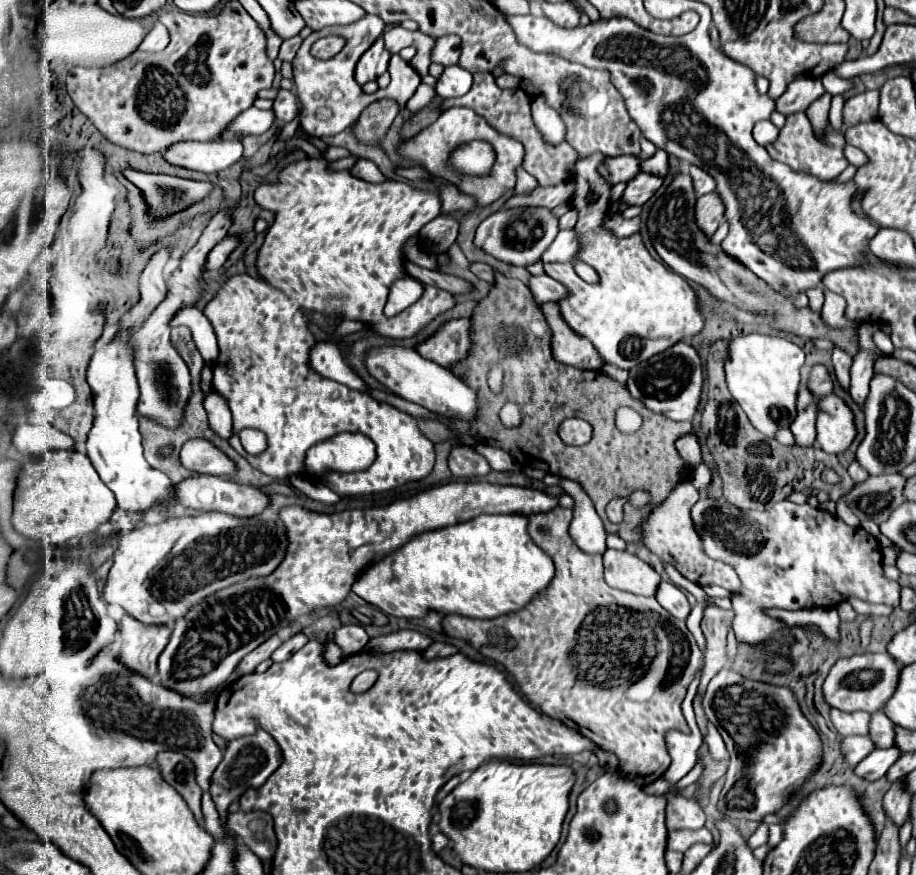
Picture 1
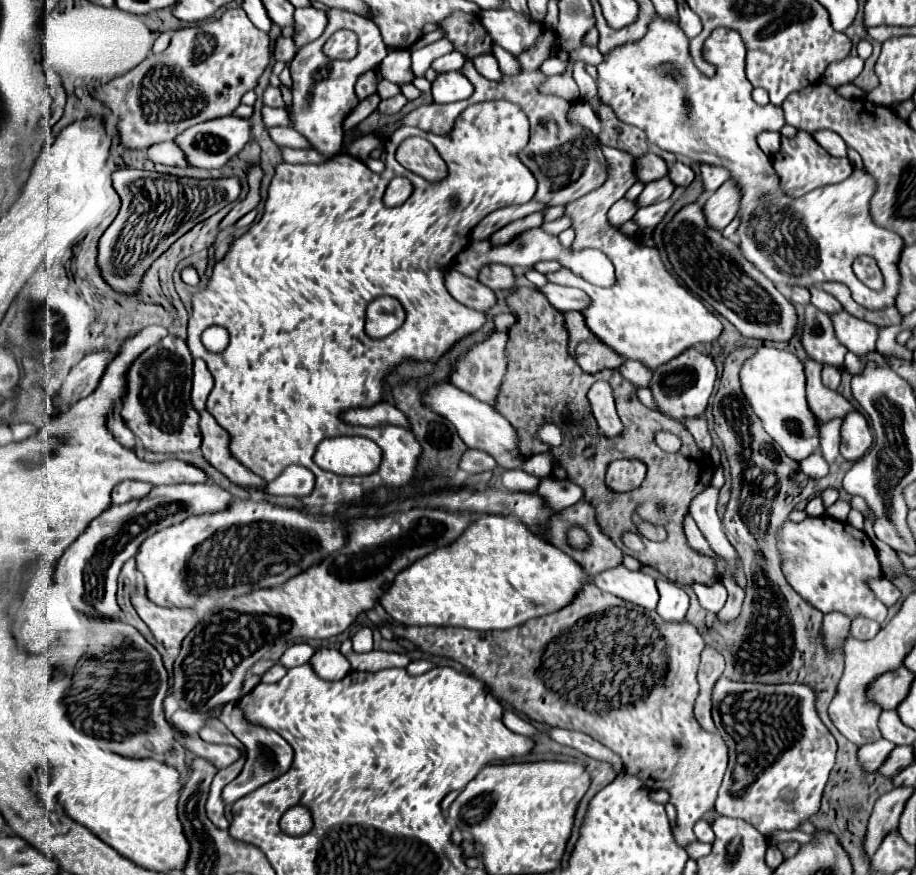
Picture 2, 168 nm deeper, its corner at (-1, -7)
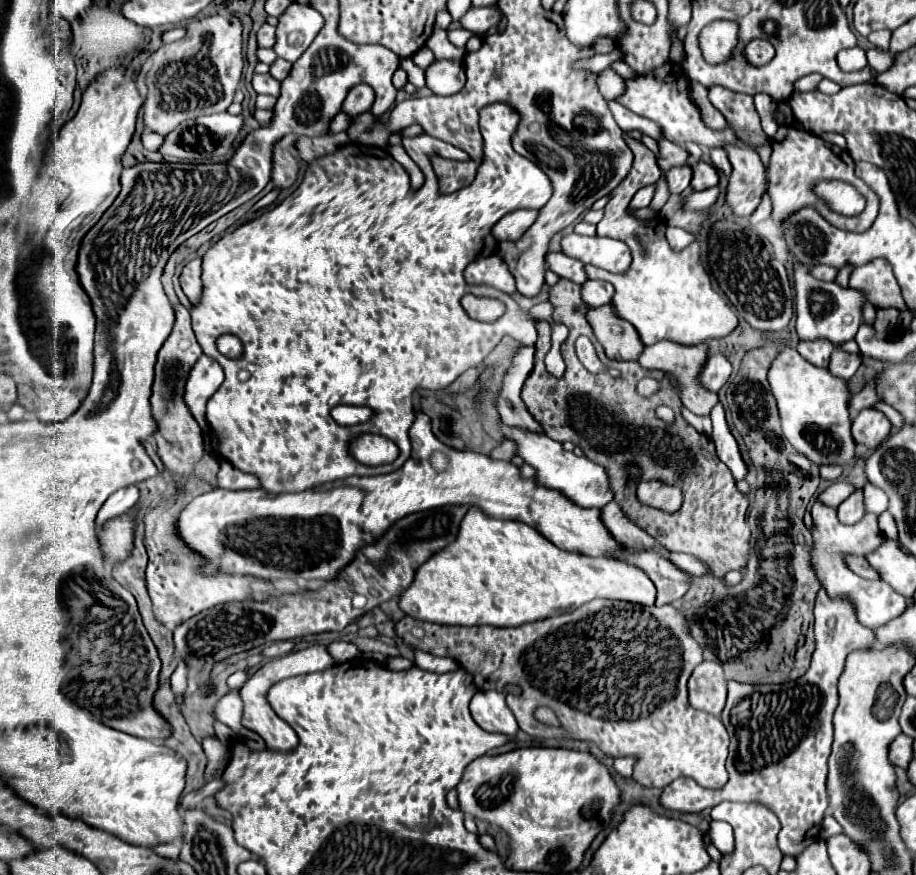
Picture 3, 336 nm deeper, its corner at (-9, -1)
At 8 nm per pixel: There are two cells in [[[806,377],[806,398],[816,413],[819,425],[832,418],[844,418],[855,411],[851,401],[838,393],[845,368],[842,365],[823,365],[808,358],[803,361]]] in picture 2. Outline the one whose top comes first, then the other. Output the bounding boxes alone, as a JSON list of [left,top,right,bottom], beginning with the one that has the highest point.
[[803,358,855,425],[822,365,845,391]]

